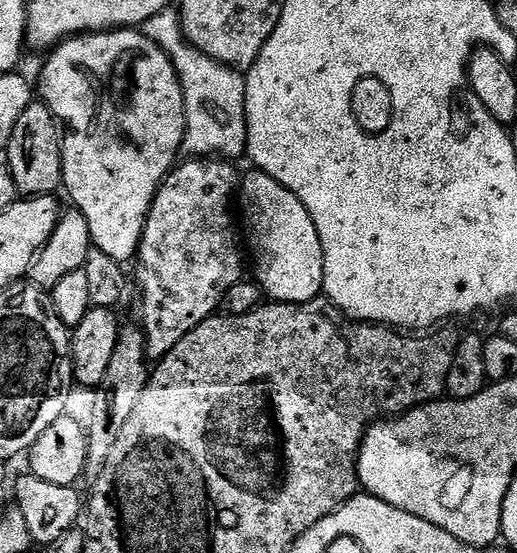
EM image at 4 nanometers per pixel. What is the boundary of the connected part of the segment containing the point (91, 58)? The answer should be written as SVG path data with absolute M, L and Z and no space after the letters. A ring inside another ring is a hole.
M136 29L93 31L69 37L59 44L48 57L49 59L44 63L44 72L40 75L38 95L42 102L54 113L54 117L66 128L62 135L64 145L63 190L65 192L68 190L68 195L72 198L71 206L80 210L86 217L86 221L90 225L93 248L108 254L109 257L114 257L114 261L127 264L137 258L144 226L148 220L148 210L152 207L152 202L156 194L159 193L160 186L168 178L169 171L177 166L178 158L176 159L176 154L179 156L184 146L184 131L188 126L186 125L186 113L184 112L184 94L180 88L178 77L174 73L174 65L170 61L170 57L166 57L166 53L162 53L162 49L158 49L158 45L154 45L154 41L150 41Z

